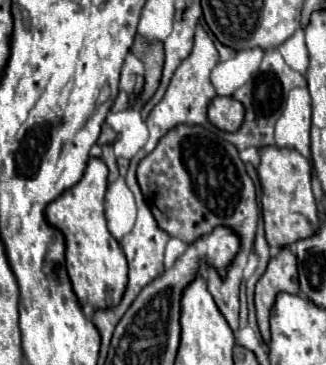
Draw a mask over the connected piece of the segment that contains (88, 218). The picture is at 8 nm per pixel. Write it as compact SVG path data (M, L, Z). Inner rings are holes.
M89 157L83 179L45 207L47 223L59 229L65 237L67 273L73 283L73 291L79 297L81 305L91 303L95 309L117 305L127 285L125 255L117 239L109 233L105 221L103 209L105 191L107 191L107 165L103 163L103 159Z

